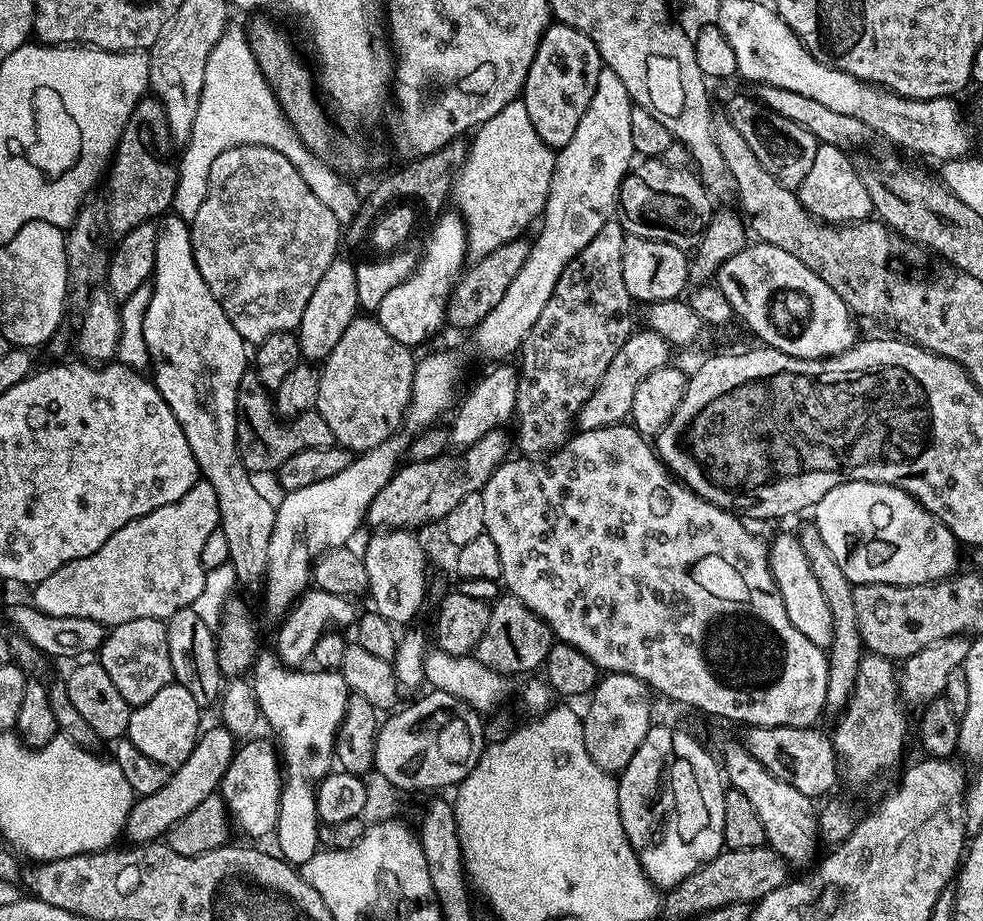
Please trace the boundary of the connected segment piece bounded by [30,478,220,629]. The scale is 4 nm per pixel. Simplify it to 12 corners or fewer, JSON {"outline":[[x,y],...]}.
{"outline":[[210,482],[31,589],[54,618],[167,621],[202,594]]}

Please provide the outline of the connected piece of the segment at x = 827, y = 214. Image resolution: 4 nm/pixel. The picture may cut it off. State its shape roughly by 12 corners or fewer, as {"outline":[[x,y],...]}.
{"outline":[[820,144],[798,189],[815,220],[839,226],[873,215],[845,149]]}

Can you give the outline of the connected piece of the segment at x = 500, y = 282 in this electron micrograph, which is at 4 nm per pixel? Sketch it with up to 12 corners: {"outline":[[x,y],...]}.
{"outline":[[531,243],[472,260],[448,295],[447,323],[476,329],[498,306]]}

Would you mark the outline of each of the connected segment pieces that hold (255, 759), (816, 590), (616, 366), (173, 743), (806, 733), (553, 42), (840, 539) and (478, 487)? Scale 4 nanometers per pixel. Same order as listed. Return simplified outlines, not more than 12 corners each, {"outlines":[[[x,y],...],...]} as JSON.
{"outlines":[[[277,745],[237,747],[218,792],[248,836],[271,837],[282,767]],[[795,535],[770,540],[786,618],[827,650],[834,618]],[[633,331],[576,412],[581,432],[625,423],[634,390],[669,367],[662,334]],[[186,686],[133,707],[126,738],[171,770],[190,758],[202,709]],[[749,727],[748,753],[794,790],[824,798],[838,784],[819,727]],[[549,23],[522,99],[553,150],[574,138],[601,67],[582,30]],[[893,484],[816,503],[818,534],[857,584],[935,584],[960,541]],[[495,428],[378,490],[372,530],[417,530],[483,492],[514,444]]]}

